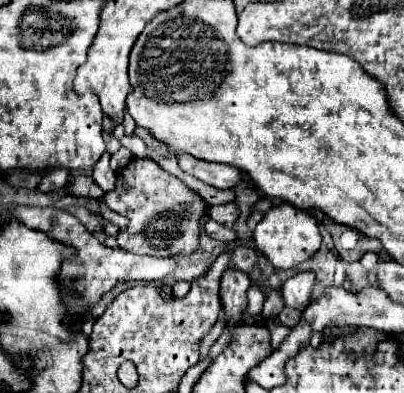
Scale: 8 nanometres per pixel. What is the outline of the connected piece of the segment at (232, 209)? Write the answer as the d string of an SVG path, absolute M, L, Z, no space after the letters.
M226 203L226 205L216 205L216 207L210 207L210 217L224 225L224 227L232 227L232 223L236 221L238 217L238 209L234 203Z

